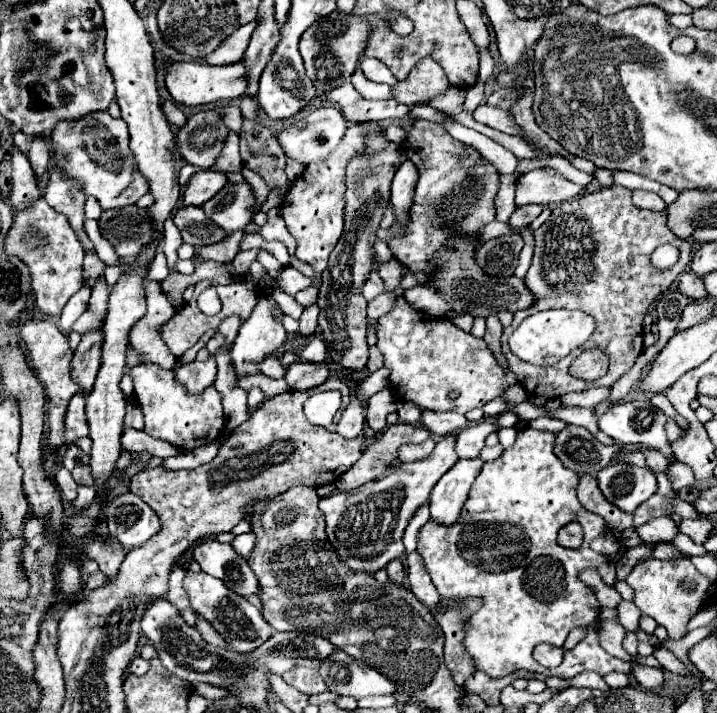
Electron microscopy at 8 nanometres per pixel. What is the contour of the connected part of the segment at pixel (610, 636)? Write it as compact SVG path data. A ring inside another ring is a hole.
M605 620L605 622L599 624L599 640L601 640L601 646L609 654L613 654L613 656L623 658L623 660L629 662L629 656L627 656L627 652L621 646L625 634L627 634L627 630L619 624L619 620Z

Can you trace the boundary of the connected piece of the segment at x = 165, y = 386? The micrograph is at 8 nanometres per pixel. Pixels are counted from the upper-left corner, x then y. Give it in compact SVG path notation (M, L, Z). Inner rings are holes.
M139 364L135 368L131 368L129 376L133 378L133 400L139 404L139 408L143 410L145 416L145 432L151 434L153 438L161 438L167 440L171 444L175 444L181 450L193 450L205 444L211 444L215 440L219 440L223 428L225 428L225 414L223 414L223 406L221 406L221 394L209 386L205 388L201 394L191 394L185 390L185 386L181 382L175 380L175 370L177 368L161 368L157 364Z

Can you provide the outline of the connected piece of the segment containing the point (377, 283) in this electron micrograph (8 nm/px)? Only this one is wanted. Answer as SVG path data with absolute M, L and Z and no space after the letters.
M371 270L367 282L363 284L363 296L365 300L373 300L375 296L379 296L383 292L383 280L381 276L377 274L377 270Z

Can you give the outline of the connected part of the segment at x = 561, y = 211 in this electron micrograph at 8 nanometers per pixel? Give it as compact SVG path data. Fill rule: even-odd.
M609 186L595 194L585 194L553 208L551 218L535 230L535 254L525 278L527 286L531 292L535 292L535 296L539 296L539 300L531 310L517 312L513 324L505 328L501 336L503 356L527 392L531 396L541 394L545 398L559 398L567 392L583 392L595 386L613 386L643 352L643 318L647 308L687 268L691 248L693 246L687 240L677 238L667 228L665 212L635 208L631 202L631 190L623 186ZM661 244L673 244L679 250L677 264L665 272L651 264L651 254ZM551 308L581 310L593 316L595 334L583 348L573 350L561 362L553 366L531 366L509 350L507 340L515 326L519 326L527 316ZM597 346L609 354L609 372L595 382L573 378L569 374L569 364L573 358L577 358L583 350Z

